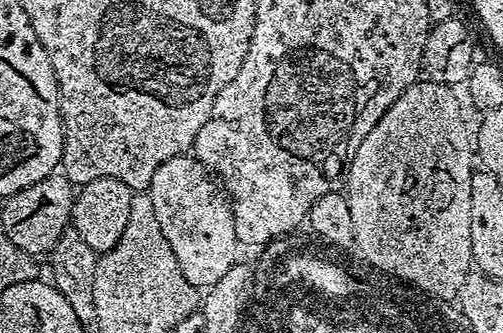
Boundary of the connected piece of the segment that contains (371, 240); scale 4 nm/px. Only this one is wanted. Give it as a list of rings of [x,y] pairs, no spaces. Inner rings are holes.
[[[420,79],[411,85],[397,99],[397,103],[393,103],[393,107],[389,107],[389,111],[385,111],[385,115],[377,123],[377,127],[373,127],[373,131],[369,131],[369,135],[365,135],[365,143],[361,143],[361,147],[357,147],[357,151],[351,160],[351,168],[347,170],[345,178],[345,196],[349,203],[349,215],[353,215],[353,227],[355,228],[355,245],[357,249],[363,252],[363,257],[371,265],[376,265],[376,270],[388,274],[391,271],[394,273],[403,273],[403,277],[412,277],[414,281],[419,281],[419,286],[431,289],[434,295],[451,299],[459,292],[459,288],[465,283],[468,273],[472,272],[473,262],[471,259],[471,175],[473,172],[473,164],[471,165],[471,157],[473,161],[473,137],[467,134],[467,121],[463,118],[463,109],[459,106],[459,101],[454,97],[452,90],[446,85],[439,85],[428,79]]]

